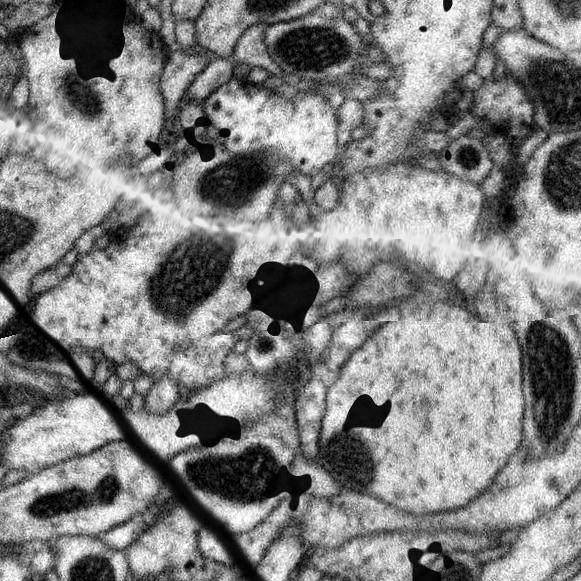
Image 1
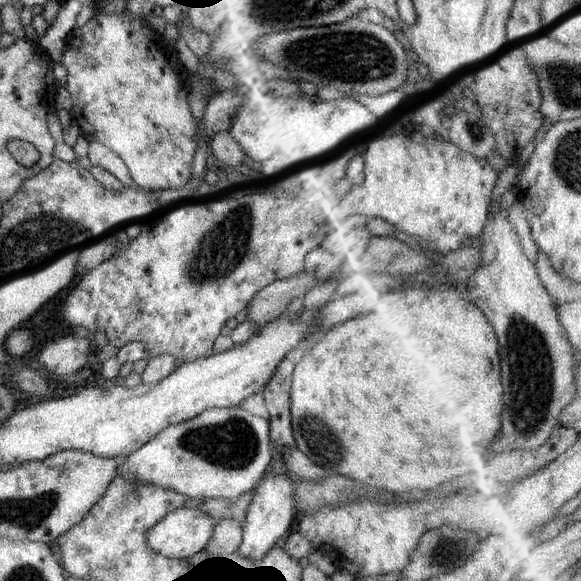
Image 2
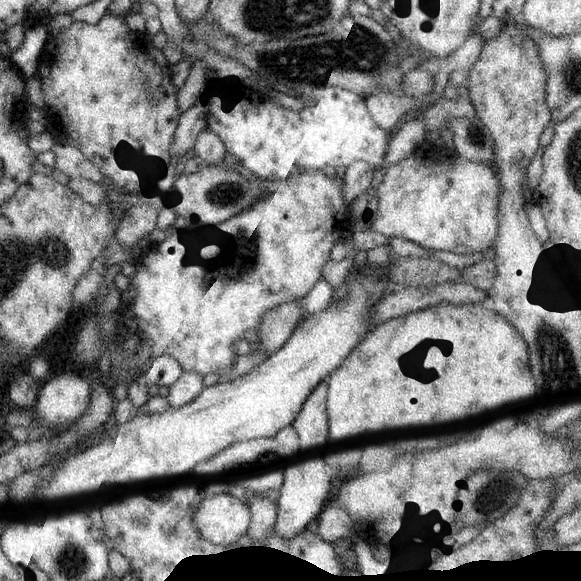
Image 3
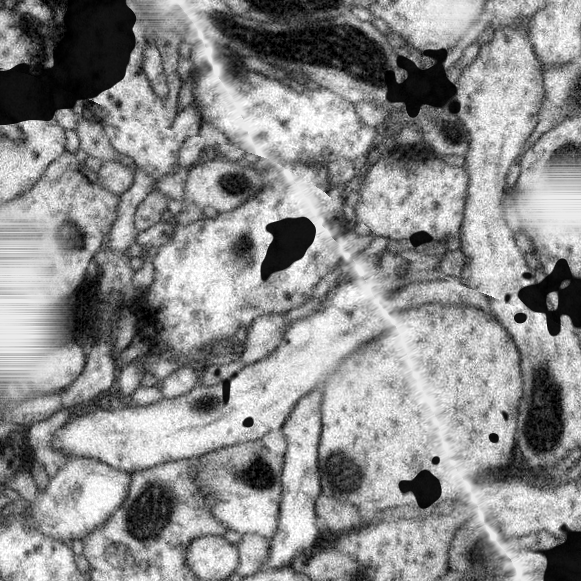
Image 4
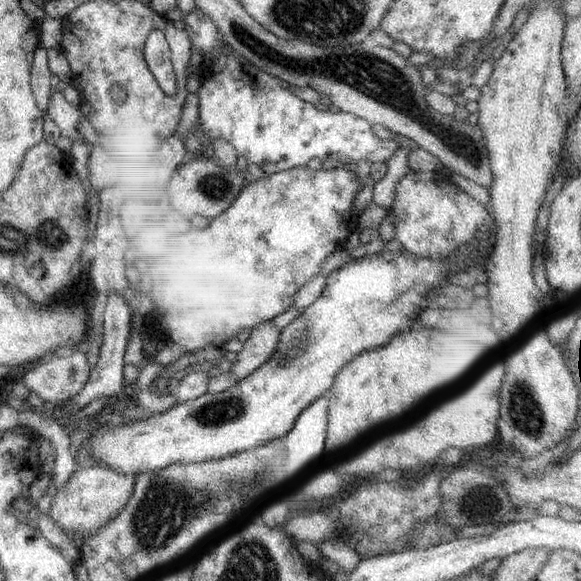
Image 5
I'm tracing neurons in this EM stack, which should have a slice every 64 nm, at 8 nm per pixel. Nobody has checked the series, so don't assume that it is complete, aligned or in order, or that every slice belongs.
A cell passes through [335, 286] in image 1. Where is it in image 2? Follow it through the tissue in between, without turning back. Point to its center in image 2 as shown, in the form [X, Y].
[268, 304]

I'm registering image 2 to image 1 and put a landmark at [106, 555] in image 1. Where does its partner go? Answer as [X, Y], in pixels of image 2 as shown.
[37, 565]

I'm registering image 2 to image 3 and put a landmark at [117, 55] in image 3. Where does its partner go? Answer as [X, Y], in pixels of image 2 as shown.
[138, 51]

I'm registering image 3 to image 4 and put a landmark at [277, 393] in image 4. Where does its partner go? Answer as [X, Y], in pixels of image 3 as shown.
[286, 390]

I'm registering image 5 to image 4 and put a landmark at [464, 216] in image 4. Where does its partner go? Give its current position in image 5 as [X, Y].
[494, 266]

